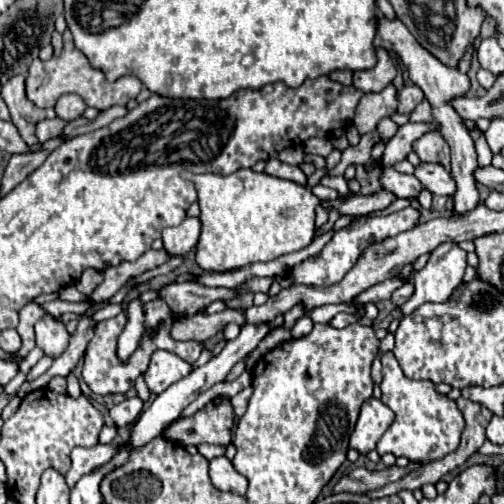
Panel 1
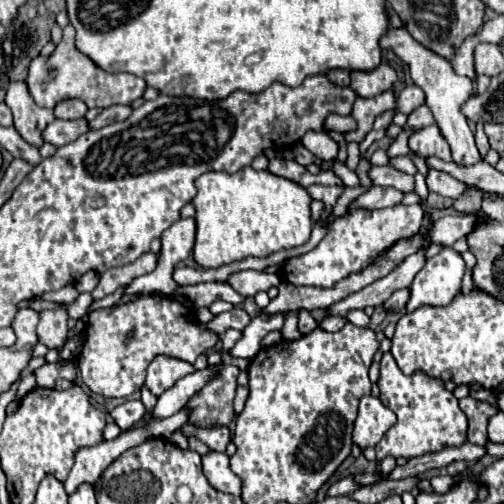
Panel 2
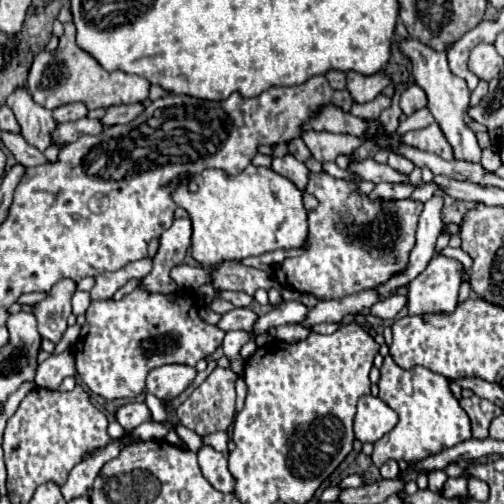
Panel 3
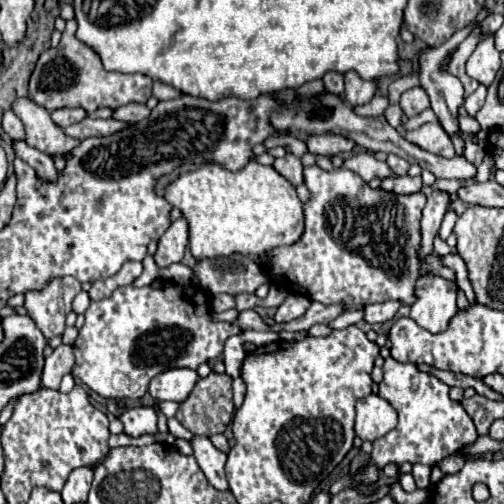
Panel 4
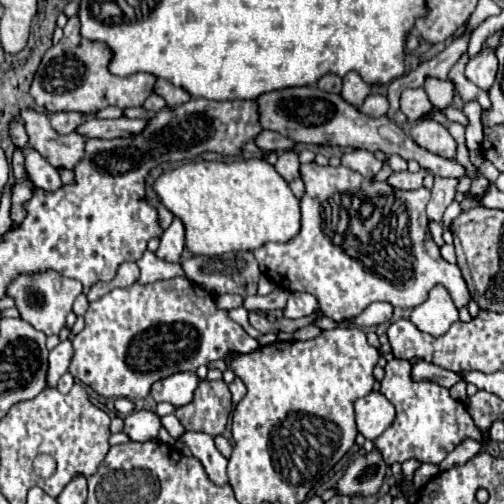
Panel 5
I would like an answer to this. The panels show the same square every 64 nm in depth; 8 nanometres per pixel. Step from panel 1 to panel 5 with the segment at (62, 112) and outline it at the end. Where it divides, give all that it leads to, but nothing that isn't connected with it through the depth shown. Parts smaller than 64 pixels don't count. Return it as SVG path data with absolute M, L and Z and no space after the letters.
M58 112L58 114L50 116L52 128L58 134L72 134L82 124L82 120L84 120L84 116L78 112Z

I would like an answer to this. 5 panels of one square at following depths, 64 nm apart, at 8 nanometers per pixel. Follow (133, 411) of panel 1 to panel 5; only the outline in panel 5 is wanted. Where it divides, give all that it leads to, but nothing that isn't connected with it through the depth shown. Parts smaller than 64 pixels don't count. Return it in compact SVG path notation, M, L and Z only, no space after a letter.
M136 410L124 418L124 432L134 442L148 442L158 436L160 418L150 410Z

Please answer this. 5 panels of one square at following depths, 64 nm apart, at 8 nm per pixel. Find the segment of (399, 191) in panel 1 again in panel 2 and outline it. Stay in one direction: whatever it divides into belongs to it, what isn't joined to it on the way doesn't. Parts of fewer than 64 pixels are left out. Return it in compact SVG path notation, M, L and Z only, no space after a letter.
M370 166L368 170L368 178L372 180L372 184L378 186L392 186L392 188L400 188L402 192L412 192L414 190L414 176L408 176L404 172L398 172L392 166Z

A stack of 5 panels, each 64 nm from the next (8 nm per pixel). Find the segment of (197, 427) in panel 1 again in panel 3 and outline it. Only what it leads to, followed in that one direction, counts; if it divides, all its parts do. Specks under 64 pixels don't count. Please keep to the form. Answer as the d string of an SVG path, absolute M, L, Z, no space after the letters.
M214 432L214 434L208 434L204 436L204 442L210 444L212 448L216 448L218 452L228 452L228 434L226 432Z

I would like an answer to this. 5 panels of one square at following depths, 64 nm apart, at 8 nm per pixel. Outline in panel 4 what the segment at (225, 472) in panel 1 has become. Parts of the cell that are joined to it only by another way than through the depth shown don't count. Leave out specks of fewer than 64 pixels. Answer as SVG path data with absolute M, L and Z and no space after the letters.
M192 436L190 440L194 448L194 458L198 460L198 466L206 474L208 482L216 490L228 490L228 480L224 474L224 464L226 464L226 454L220 452L208 436Z

